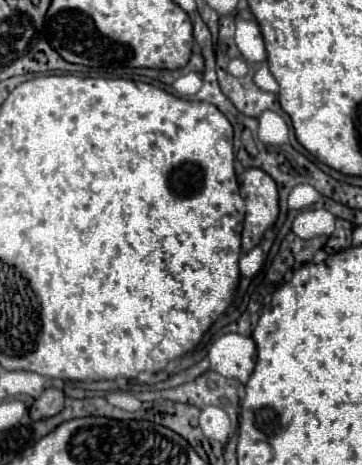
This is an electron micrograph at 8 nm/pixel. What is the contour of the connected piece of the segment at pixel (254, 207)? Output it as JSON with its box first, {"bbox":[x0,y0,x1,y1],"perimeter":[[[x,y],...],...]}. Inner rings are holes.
{"bbox":[239,169,279,253],"perimeter":[[[245,169],[239,175],[239,185],[246,206],[241,249],[247,253],[261,243],[263,233],[277,221],[279,199],[275,181],[263,169]]]}

